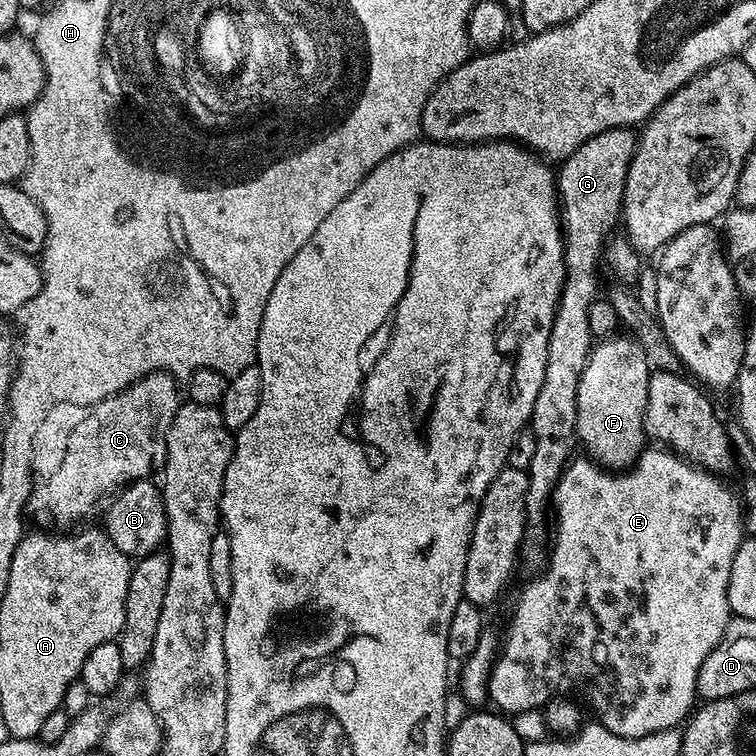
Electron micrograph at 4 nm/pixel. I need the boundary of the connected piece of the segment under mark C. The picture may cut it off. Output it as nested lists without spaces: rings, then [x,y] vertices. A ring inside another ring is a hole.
[[[151,372],[118,394],[102,398],[97,404],[81,407],[80,416],[49,415],[46,422],[41,423],[38,436],[41,441],[52,440],[55,436],[57,440],[52,452],[44,452],[40,460],[39,456],[32,460],[32,493],[27,507],[31,519],[33,516],[44,530],[71,529],[76,526],[71,524],[86,519],[96,507],[101,507],[100,499],[104,495],[115,494],[136,480],[149,479],[153,475],[152,463],[156,456],[157,460],[166,456],[170,422],[174,422],[174,414],[178,414],[182,403],[182,396],[176,393],[176,384],[177,377],[169,372]]]

